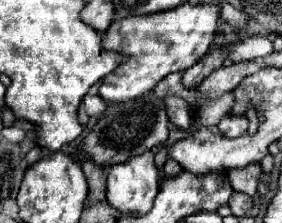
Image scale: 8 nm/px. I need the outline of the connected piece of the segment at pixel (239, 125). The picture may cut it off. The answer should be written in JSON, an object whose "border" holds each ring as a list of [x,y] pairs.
{"border":[[[224,116],[220,120],[218,128],[226,136],[240,136],[240,134],[244,134],[248,130],[248,120],[244,116],[240,116],[240,118],[236,118],[236,116]]]}

